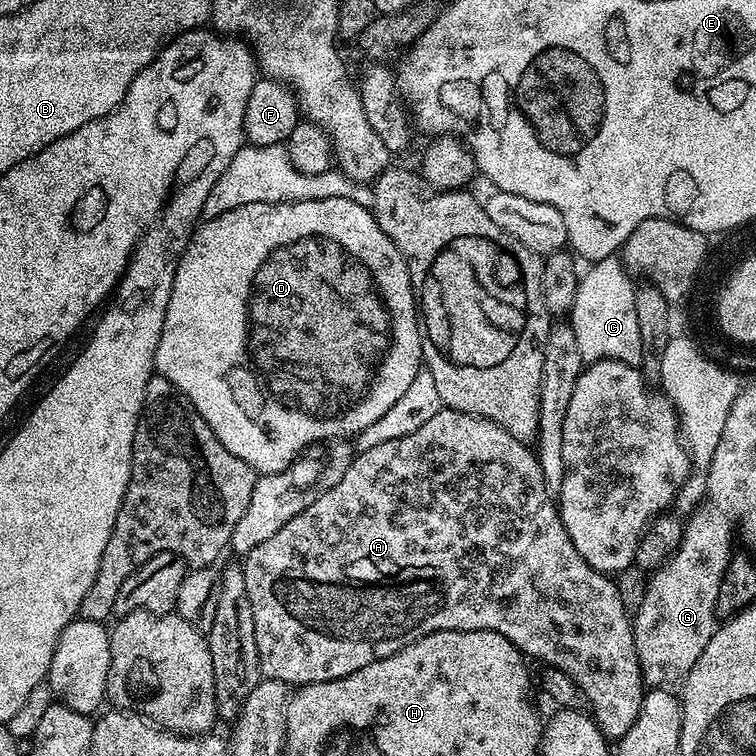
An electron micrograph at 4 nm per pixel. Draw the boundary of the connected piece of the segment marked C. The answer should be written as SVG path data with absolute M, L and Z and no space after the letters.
M616 256L593 261L587 268L579 277L573 306L568 313L568 322L574 330L584 362L618 360L633 366L641 365L646 353L641 346L635 309L636 286L631 275Z

